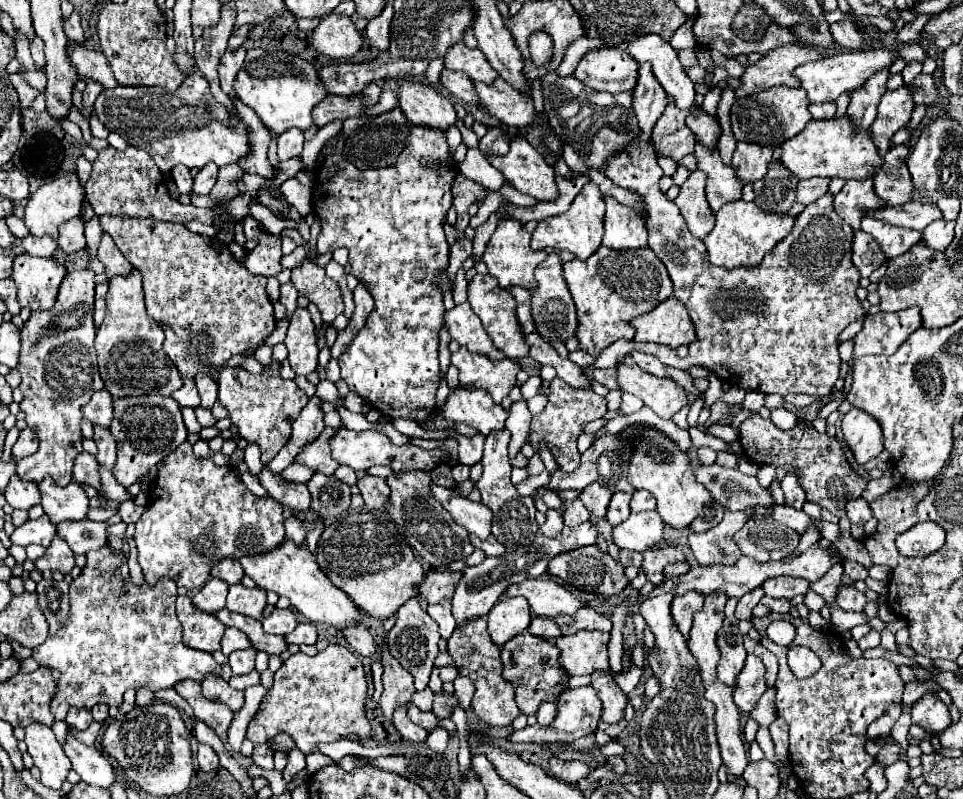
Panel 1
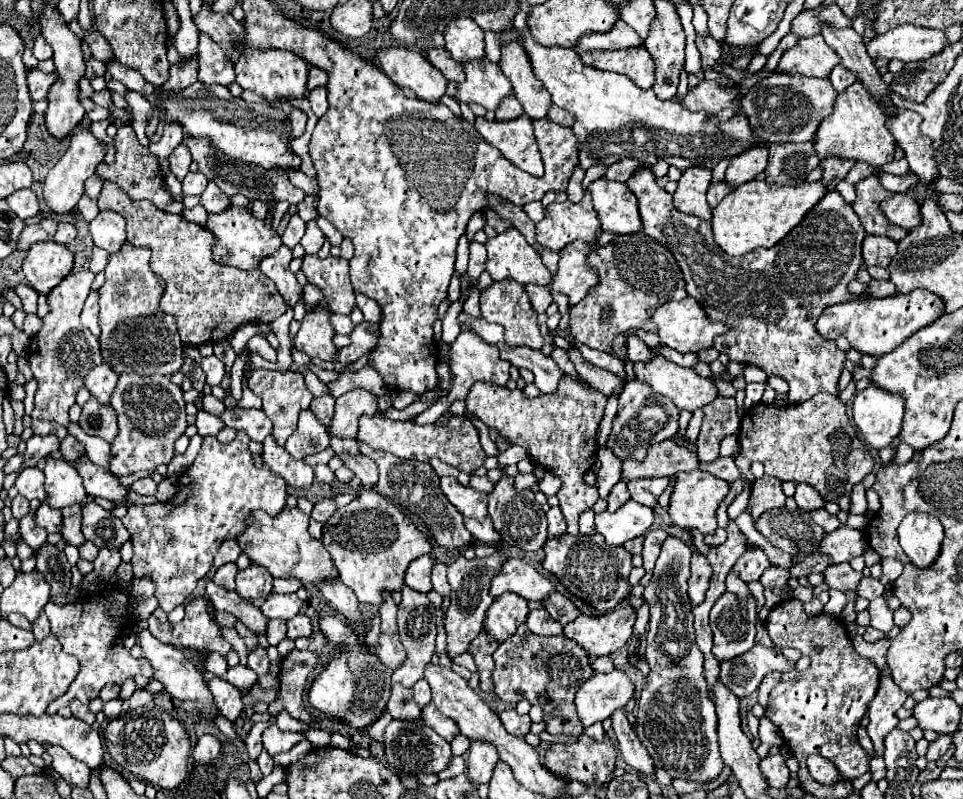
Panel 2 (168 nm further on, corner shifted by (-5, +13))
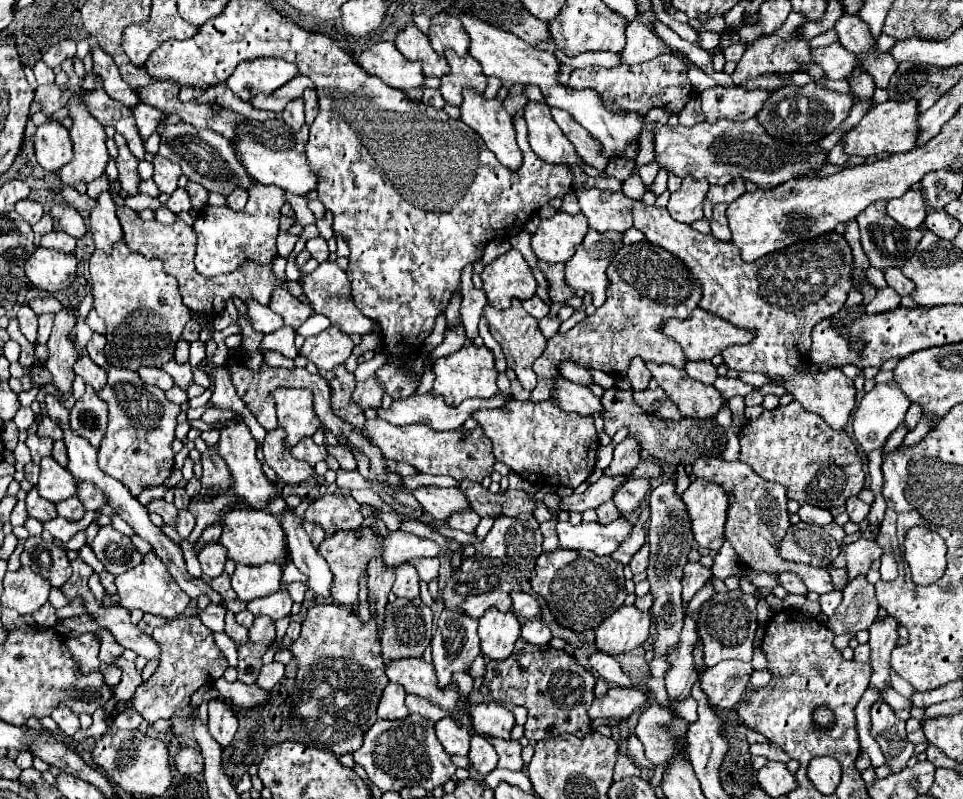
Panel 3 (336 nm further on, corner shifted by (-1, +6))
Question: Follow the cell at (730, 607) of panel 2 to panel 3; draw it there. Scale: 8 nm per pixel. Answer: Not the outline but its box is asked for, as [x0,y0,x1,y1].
[697,589,757,667]

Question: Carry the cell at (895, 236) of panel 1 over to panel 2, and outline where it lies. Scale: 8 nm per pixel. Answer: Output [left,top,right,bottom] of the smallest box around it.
[881,194,921,230]

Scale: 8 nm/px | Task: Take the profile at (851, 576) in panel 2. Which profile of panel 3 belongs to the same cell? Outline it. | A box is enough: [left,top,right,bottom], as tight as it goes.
[693,459,833,595]

